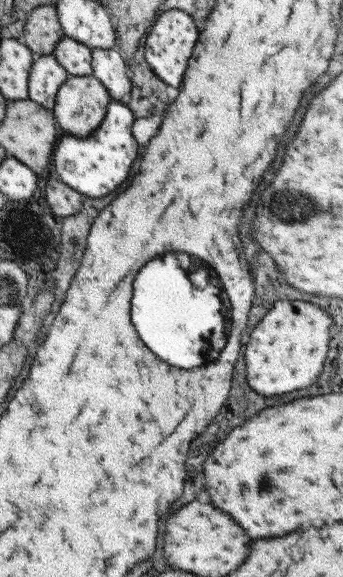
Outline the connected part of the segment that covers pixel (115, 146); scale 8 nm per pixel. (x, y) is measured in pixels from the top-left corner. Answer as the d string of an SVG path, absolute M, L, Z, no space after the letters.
M111 100L108 104L106 115L104 115L104 119L100 123L101 127L98 127L93 135L82 140L67 135L67 133L62 135L60 143L52 151L52 156L54 156L52 162L54 162L54 167L56 167L58 175L60 175L60 179L68 187L88 198L101 198L114 192L114 189L118 189L128 179L130 167L138 157L138 143L132 132L134 121L134 112L128 108L125 101Z

